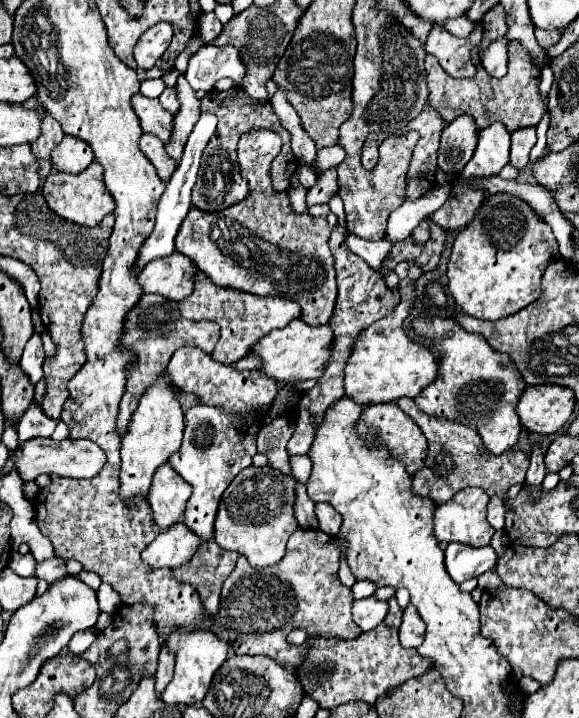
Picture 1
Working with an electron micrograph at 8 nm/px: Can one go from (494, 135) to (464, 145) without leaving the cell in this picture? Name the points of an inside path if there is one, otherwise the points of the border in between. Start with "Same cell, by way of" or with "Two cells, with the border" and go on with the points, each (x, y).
Two cells, with the border (457, 176), (458, 173), (467, 165), (467, 162), (471, 160), (473, 154), (475, 153), (478, 144), (478, 131)

